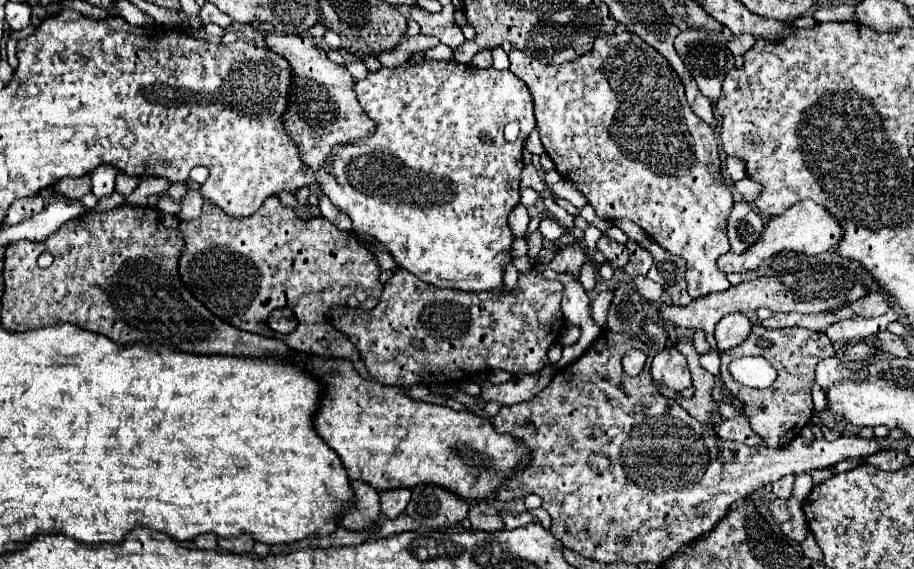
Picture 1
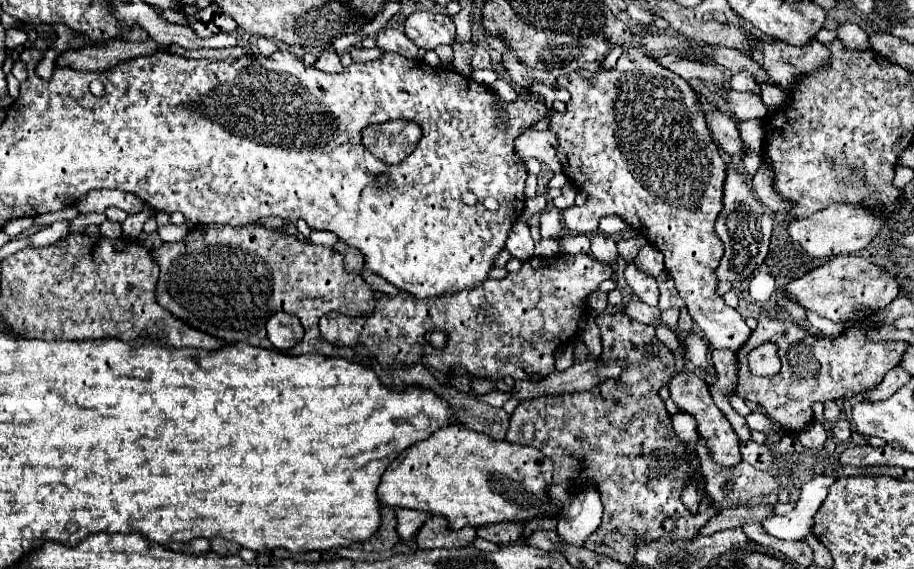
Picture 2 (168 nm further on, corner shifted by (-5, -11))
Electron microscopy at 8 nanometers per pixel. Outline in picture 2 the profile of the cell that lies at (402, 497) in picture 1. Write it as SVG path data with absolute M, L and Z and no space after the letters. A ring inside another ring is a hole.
M398 510L396 514L396 520L398 520L398 526L396 526L396 532L400 534L402 540L414 540L414 534L416 530L424 524L424 520L428 518L426 512L416 512L416 510Z

